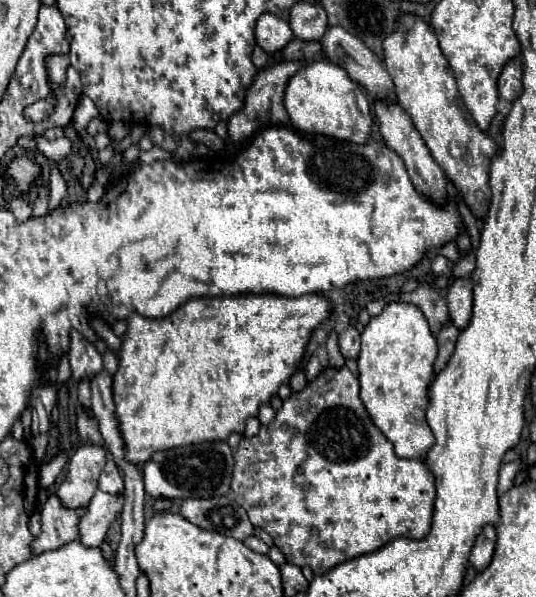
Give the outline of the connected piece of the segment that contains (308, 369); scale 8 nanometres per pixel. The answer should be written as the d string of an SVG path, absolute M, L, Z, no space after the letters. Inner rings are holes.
M312 356L309 359L304 370L306 372L305 375L306 375L307 381L311 382L320 374L320 372L323 370L323 367L320 364L318 358L315 356Z

